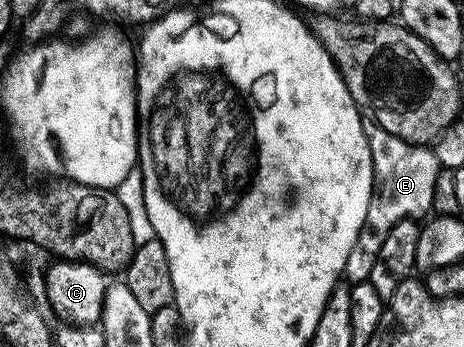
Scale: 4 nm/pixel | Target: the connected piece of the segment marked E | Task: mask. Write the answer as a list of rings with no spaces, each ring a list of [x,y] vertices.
[[[369,114],[363,118],[363,133],[373,158],[375,185],[369,202],[369,214],[365,214],[365,226],[361,226],[361,234],[357,234],[357,242],[353,242],[353,251],[345,261],[343,276],[349,278],[351,284],[370,281],[381,245],[397,222],[423,215],[426,217],[432,211],[434,187],[441,169],[439,159],[430,147],[410,144],[397,138],[397,134],[389,134],[389,130],[382,128]]]

